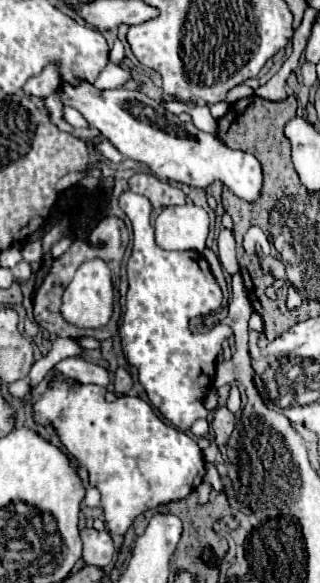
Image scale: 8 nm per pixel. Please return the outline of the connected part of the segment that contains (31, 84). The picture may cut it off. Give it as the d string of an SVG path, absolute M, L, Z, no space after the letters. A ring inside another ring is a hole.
M47 64L43 72L35 78L31 78L25 86L23 92L27 96L49 96L61 86L61 76L59 76L59 64Z

